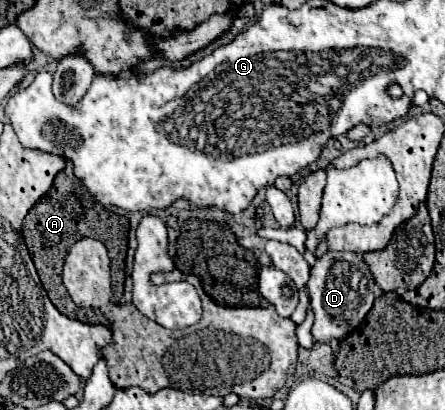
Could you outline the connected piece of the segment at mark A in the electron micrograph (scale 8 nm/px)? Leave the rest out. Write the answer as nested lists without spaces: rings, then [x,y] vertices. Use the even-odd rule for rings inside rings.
[[[66,161],[66,167],[56,175],[50,191],[28,211],[24,225],[22,225],[22,237],[26,241],[26,247],[30,251],[32,261],[36,265],[40,281],[44,285],[50,301],[56,305],[56,309],[62,315],[74,317],[74,319],[84,319],[86,323],[108,325],[106,317],[100,311],[96,311],[96,309],[84,311],[70,299],[66,287],[62,285],[62,265],[64,265],[64,257],[68,255],[68,249],[74,245],[74,241],[78,241],[80,237],[94,237],[106,245],[108,255],[112,259],[112,273],[124,273],[126,231],[128,231],[128,225],[122,221],[122,217],[104,209],[90,195],[86,185],[74,175],[72,163]]]

